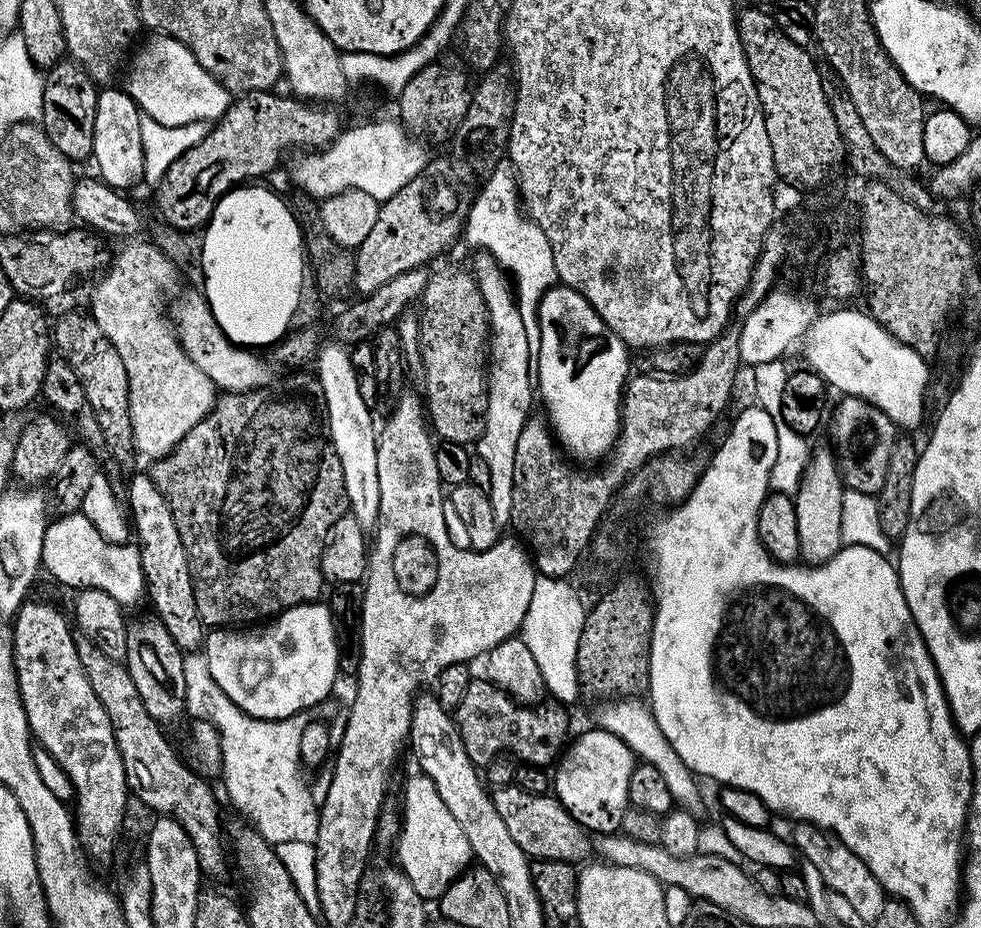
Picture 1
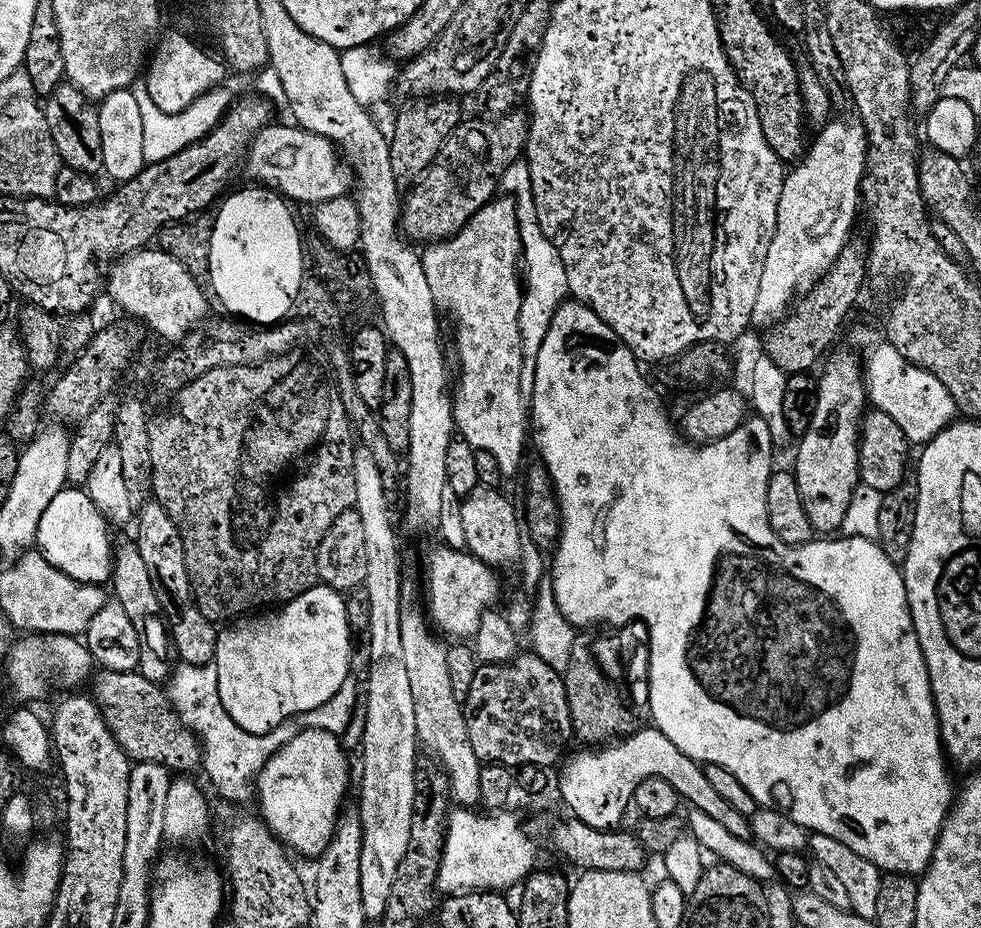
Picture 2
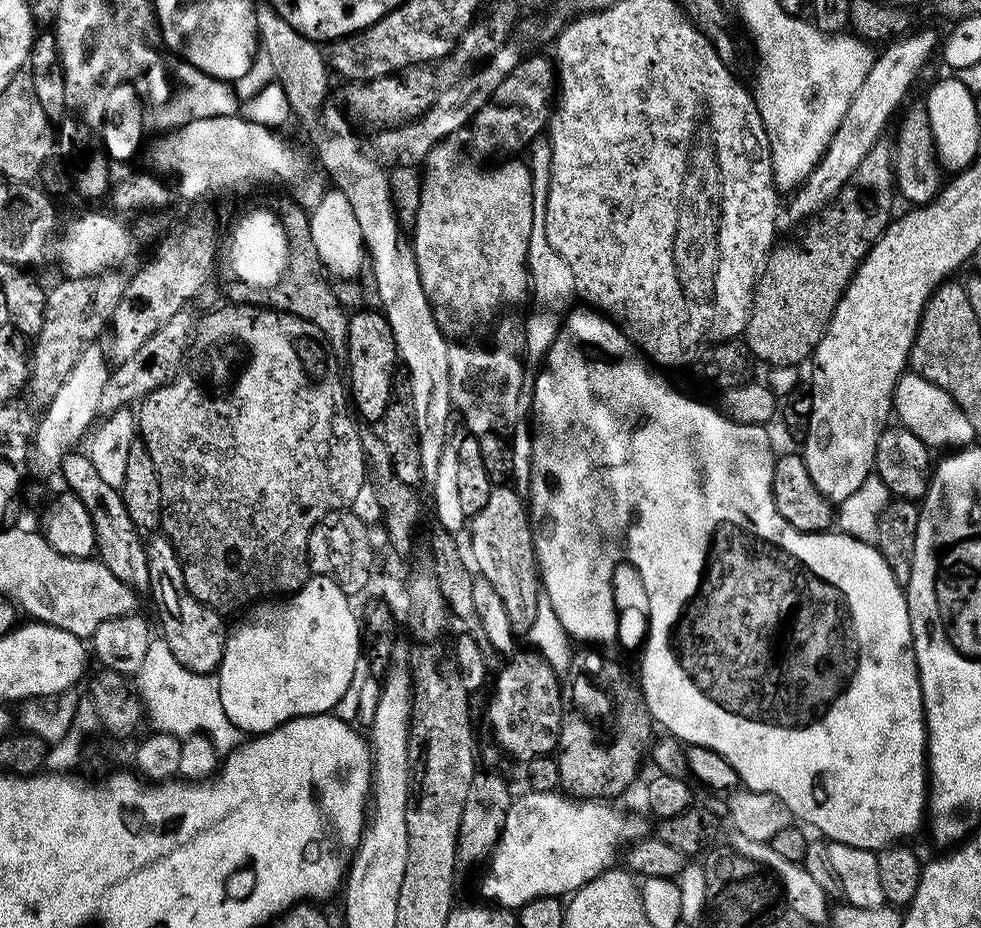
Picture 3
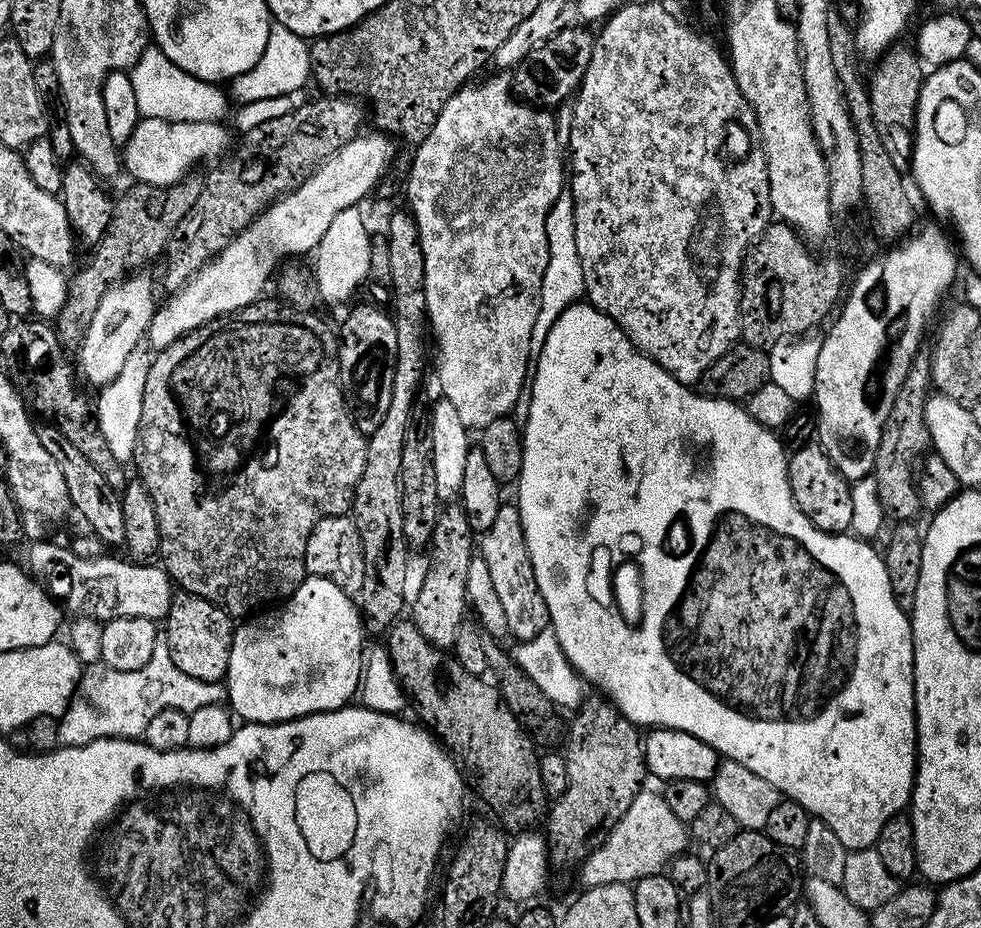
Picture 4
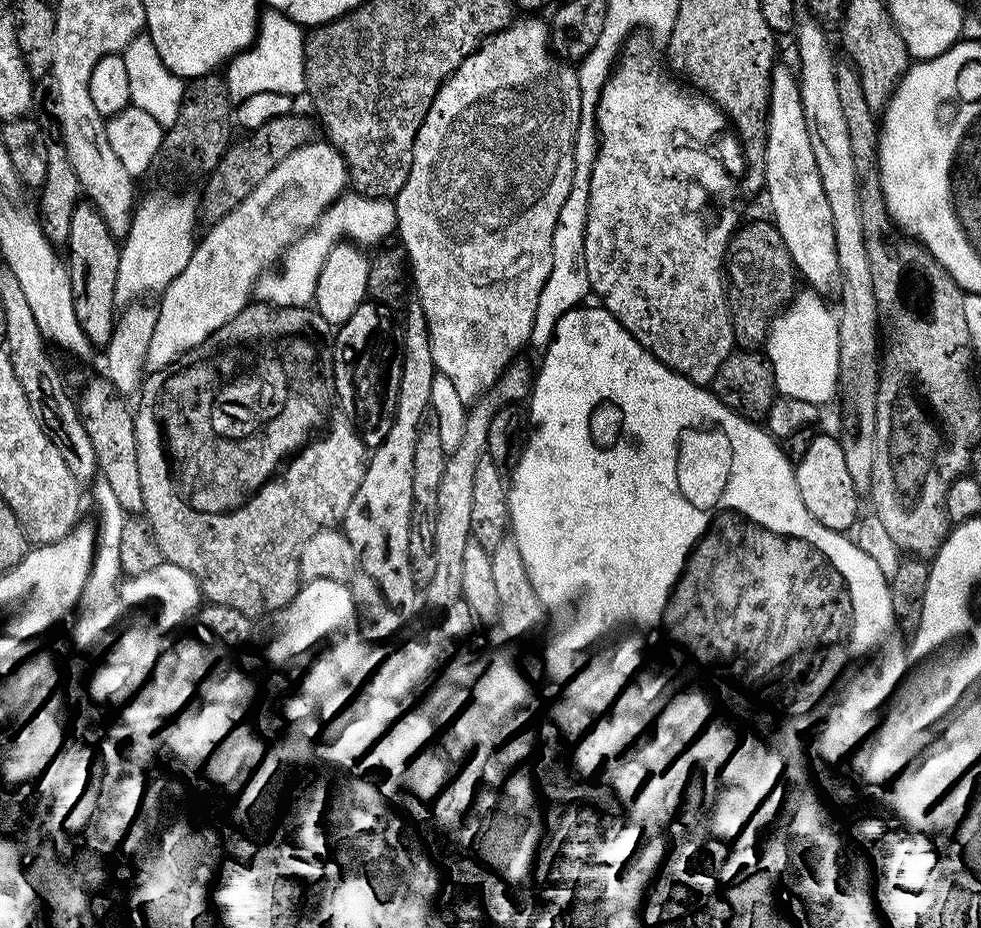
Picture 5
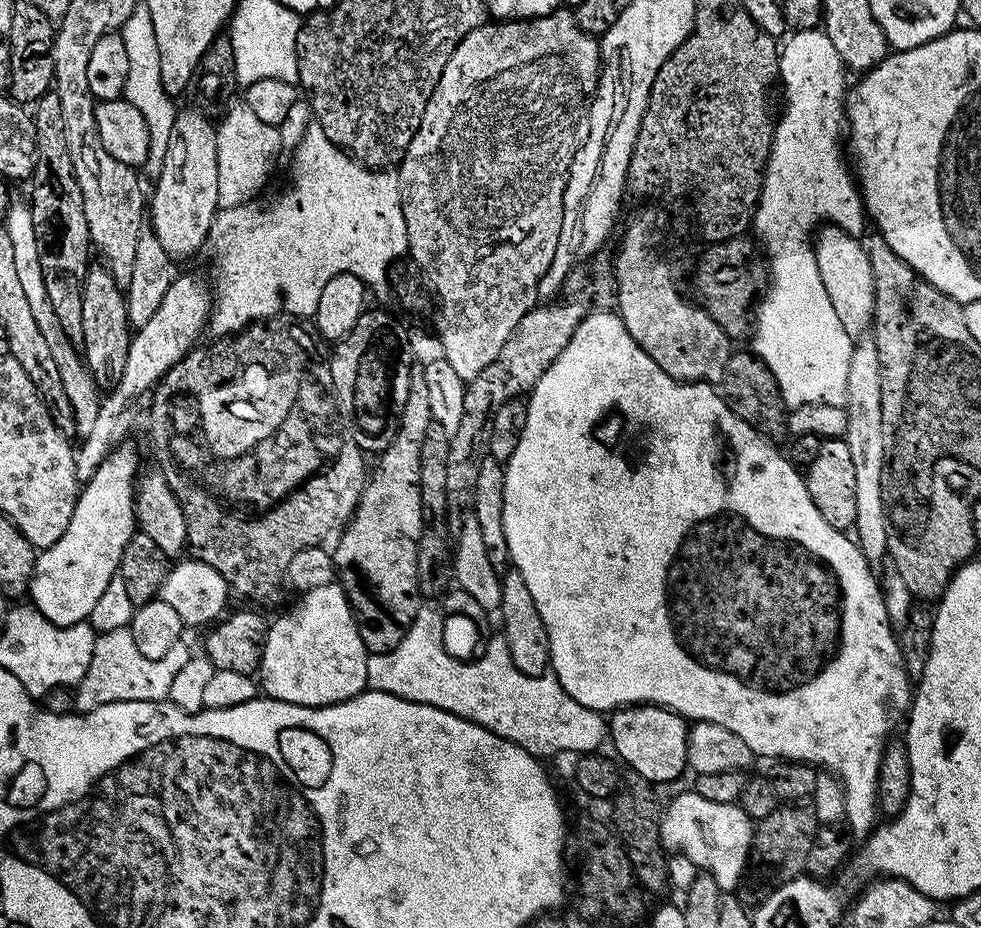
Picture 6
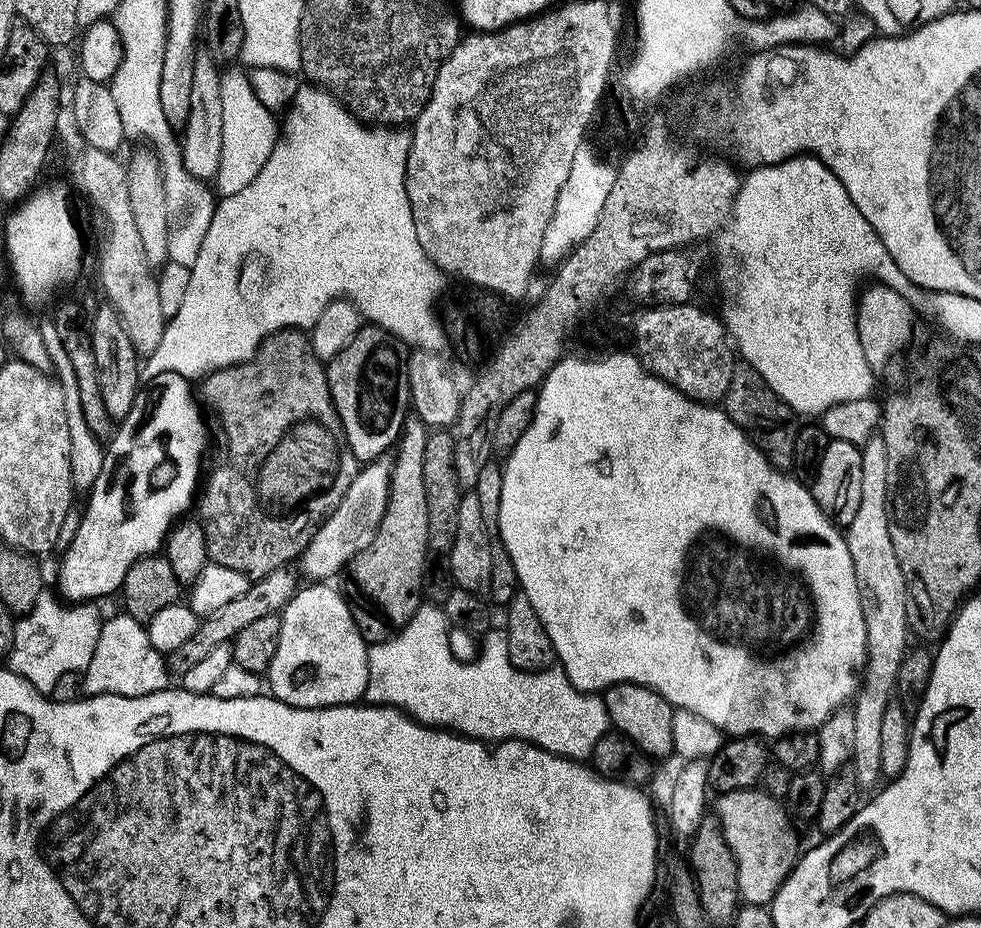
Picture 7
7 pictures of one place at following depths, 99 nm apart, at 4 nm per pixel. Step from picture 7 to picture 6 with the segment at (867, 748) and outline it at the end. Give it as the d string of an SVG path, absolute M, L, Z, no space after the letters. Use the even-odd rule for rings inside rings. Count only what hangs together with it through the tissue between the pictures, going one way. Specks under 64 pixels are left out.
M864 338L853 347L846 386L848 425L842 438L850 446L850 458L854 466L854 499L858 501L854 539L860 545L860 553L868 561L876 562L888 556L888 519L882 502L882 470L886 442L882 442L882 386L875 340Z

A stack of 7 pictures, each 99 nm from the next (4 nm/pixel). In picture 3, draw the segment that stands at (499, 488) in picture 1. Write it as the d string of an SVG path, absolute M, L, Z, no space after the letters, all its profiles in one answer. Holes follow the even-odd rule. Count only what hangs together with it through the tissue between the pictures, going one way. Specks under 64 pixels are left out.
M443 142L429 150L426 163L422 168L422 206L418 206L416 227L410 236L413 252L416 253L418 274L422 278L422 286L426 290L426 298L432 307L434 318L440 327L440 333L448 343L450 358L450 394L453 409L464 419L467 431L479 438L487 432L503 433L511 429L514 418L514 406L518 403L518 390L522 390L522 374L524 373L524 322L526 305L530 300L530 273L528 271L528 243L532 237L532 228L538 222L538 196L532 193L534 181L528 173L528 165L523 159L512 158L509 164L500 164L497 168L452 168L448 161L451 154L451 143Z

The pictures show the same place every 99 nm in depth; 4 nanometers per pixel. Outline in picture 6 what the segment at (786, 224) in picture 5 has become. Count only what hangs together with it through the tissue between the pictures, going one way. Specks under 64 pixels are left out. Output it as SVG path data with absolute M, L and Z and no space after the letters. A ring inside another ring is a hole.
M824 226L815 233L814 251L818 274L822 276L822 286L826 286L826 294L830 294L830 306L834 306L838 322L842 322L849 336L863 337L873 327L876 311L874 274L870 270L867 247L841 228Z

